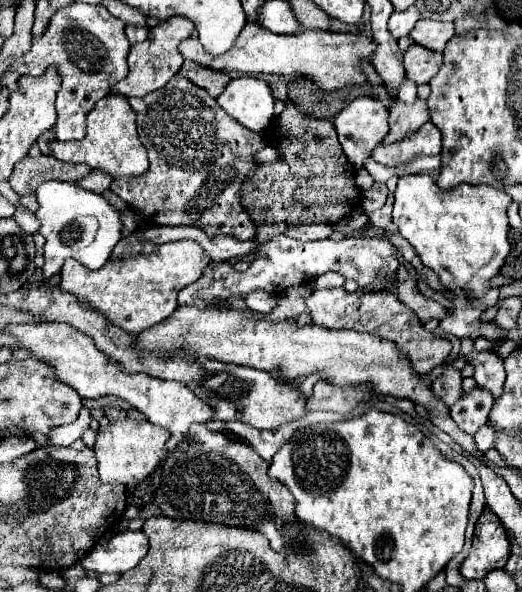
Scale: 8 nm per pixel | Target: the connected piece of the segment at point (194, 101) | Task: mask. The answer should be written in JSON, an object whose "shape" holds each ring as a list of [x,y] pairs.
{"shape":[[[174,75],[166,87],[156,89],[154,93],[140,99],[130,97],[128,103],[138,117],[138,137],[148,151],[150,169],[146,175],[130,181],[112,181],[110,189],[132,209],[138,209],[152,225],[196,225],[208,237],[230,235],[238,241],[252,239],[254,225],[240,203],[240,183],[256,167],[254,153],[266,145],[266,139],[260,133],[242,127],[224,109],[220,109],[216,99],[212,99],[202,87],[180,75]]]}

